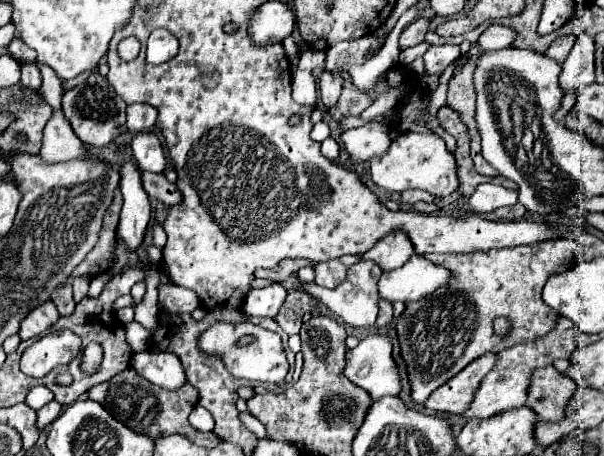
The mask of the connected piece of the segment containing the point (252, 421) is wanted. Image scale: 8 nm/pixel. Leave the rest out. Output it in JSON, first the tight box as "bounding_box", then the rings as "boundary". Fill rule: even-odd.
{"bounding_box":[240,412,269,438],"boundary":[[[241,412],[240,420],[251,432],[256,434],[256,436],[260,438],[269,438],[265,426],[251,413]]]}

